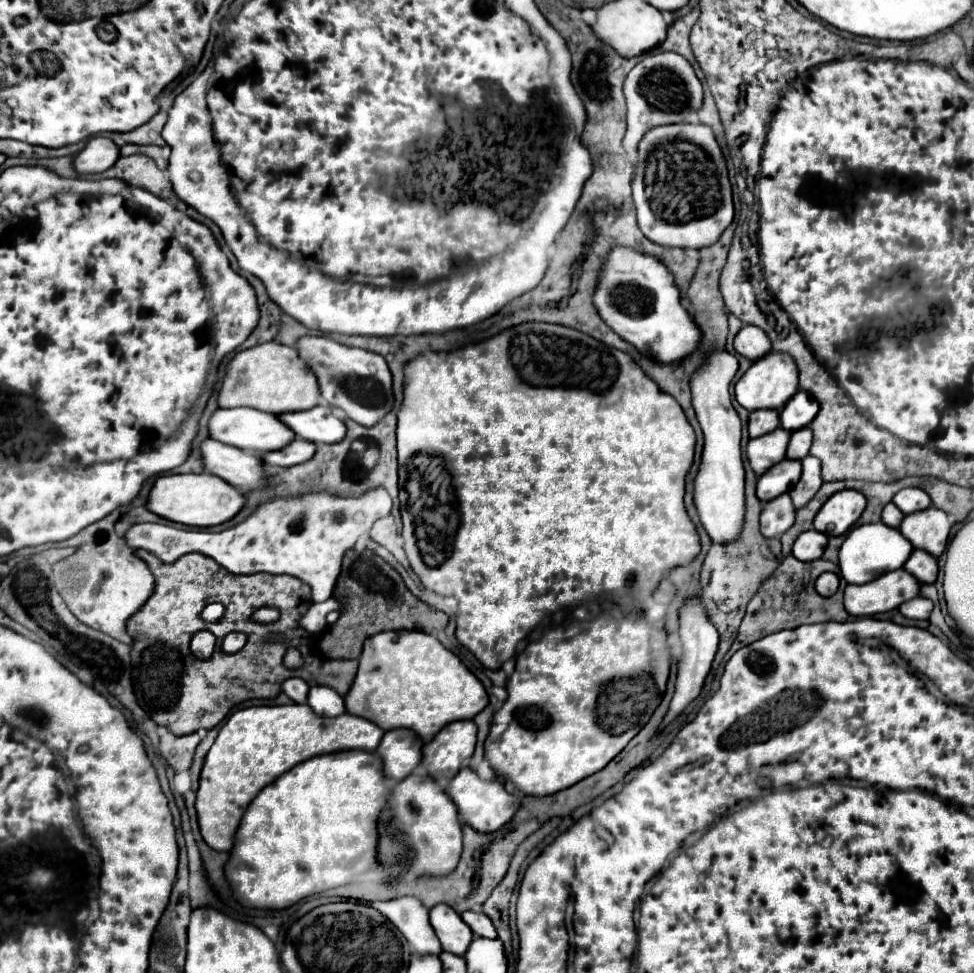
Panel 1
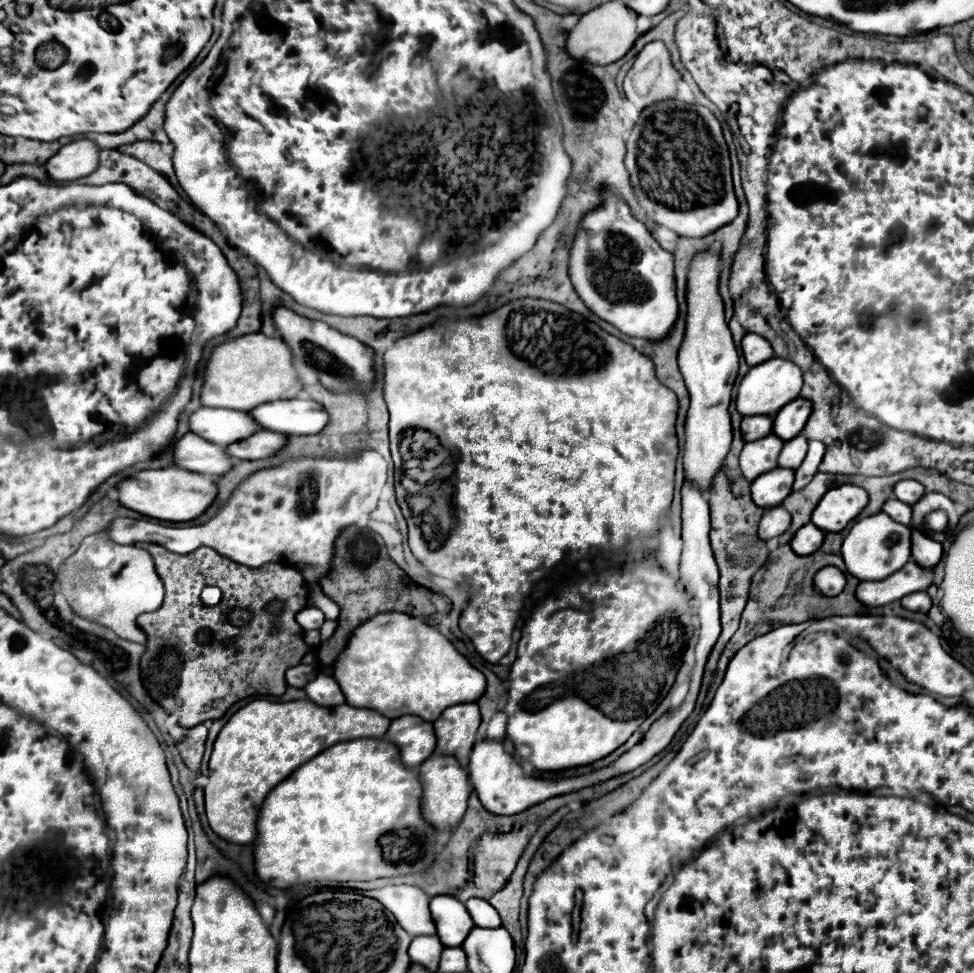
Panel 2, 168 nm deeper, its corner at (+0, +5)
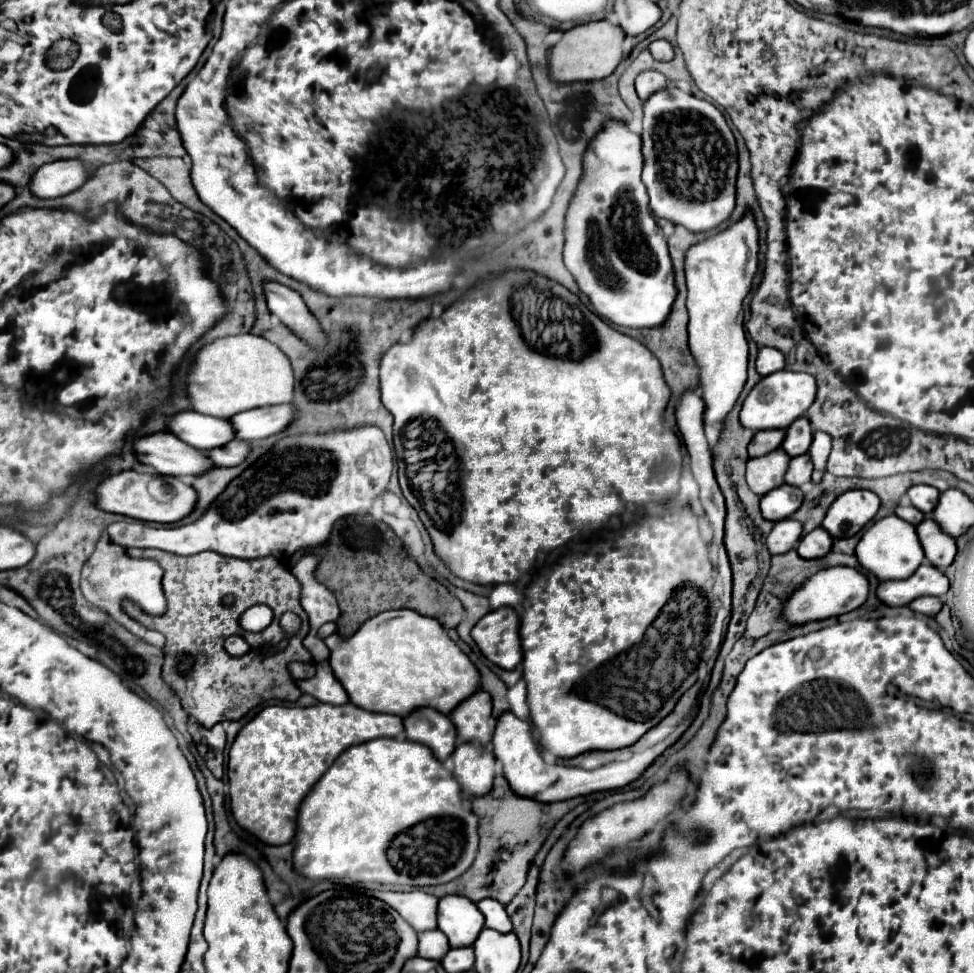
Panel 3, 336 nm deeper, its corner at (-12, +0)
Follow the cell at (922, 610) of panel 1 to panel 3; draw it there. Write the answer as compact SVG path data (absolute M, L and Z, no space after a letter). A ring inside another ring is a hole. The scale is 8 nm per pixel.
M922 596L922 598L916 598L910 608L918 614L926 614L926 616L936 616L942 608L942 602L940 598L934 598L934 596Z

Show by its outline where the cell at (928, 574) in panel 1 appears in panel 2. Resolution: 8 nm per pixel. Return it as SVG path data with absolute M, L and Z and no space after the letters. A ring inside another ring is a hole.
M912 529L912 557L916 563L920 563L920 567L932 569L942 557L942 543L928 539L928 535L922 531Z

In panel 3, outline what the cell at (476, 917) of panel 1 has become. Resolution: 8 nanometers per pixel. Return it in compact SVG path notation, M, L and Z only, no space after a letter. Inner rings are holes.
M484 898L476 906L486 918L486 928L492 928L492 930L498 930L498 932L512 932L512 922L508 920L508 914L498 900Z

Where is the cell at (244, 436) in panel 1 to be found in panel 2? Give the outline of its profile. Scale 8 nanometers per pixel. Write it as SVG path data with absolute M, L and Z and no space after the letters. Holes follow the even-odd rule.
M212 407L196 409L190 415L188 425L192 433L220 447L224 447L226 443L246 439L248 435L258 431L256 423L252 423L252 417L248 413L232 409L212 409Z

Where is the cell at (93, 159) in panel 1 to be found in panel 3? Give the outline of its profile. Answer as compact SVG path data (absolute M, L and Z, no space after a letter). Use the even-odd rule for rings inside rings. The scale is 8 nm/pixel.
M56 160L52 164L44 164L36 176L32 176L30 190L38 198L58 198L74 192L88 180L88 170L84 162L72 160Z

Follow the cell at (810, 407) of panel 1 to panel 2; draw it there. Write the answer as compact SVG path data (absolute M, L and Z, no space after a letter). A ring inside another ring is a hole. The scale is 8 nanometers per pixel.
M798 397L788 407L782 407L782 411L774 417L774 435L782 441L794 439L802 429L812 411L812 403Z

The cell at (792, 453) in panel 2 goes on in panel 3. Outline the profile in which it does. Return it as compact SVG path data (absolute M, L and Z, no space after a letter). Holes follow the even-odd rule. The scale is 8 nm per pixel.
M802 454L802 456L796 456L790 460L790 466L788 466L788 472L786 472L786 482L792 484L792 486L804 486L810 482L810 474L814 470L814 464L812 464L812 458L810 454Z

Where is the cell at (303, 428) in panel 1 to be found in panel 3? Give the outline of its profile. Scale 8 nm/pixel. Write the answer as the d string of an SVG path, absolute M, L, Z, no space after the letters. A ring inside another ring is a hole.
M280 404L240 412L240 416L232 418L232 424L236 426L236 438L254 442L284 432L294 420L296 408L292 404Z

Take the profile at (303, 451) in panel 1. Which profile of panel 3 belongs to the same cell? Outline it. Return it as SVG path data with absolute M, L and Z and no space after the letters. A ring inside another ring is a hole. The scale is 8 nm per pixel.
M232 440L232 444L226 444L224 448L216 448L208 452L212 460L216 460L216 466L238 466L248 458L252 450L252 444L246 440Z

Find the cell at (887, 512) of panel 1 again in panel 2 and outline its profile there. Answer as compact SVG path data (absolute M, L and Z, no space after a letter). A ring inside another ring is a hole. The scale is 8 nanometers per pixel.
M888 499L886 503L884 503L884 513L888 513L894 521L898 521L898 523L902 523L902 525L910 525L910 519L912 519L912 507L910 505L906 505L906 503L902 503L902 501L898 501L898 499Z

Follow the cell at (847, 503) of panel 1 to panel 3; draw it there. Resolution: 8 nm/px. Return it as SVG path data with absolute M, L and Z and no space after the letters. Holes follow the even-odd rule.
M848 490L832 502L822 528L828 530L834 538L854 536L876 516L878 508L880 498L874 492Z

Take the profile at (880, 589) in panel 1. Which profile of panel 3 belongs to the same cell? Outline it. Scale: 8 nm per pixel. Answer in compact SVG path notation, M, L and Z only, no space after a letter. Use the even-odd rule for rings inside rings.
M922 564L908 580L880 582L876 596L886 606L908 606L920 596L942 596L948 592L948 578L932 564Z

